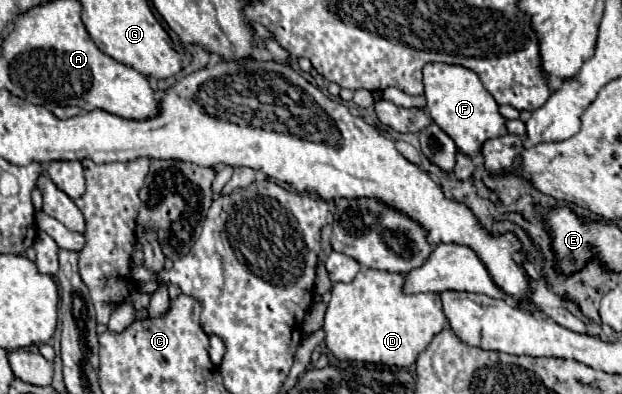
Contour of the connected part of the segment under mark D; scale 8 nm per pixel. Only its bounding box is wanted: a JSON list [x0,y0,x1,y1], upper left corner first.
[325,268,447,368]

